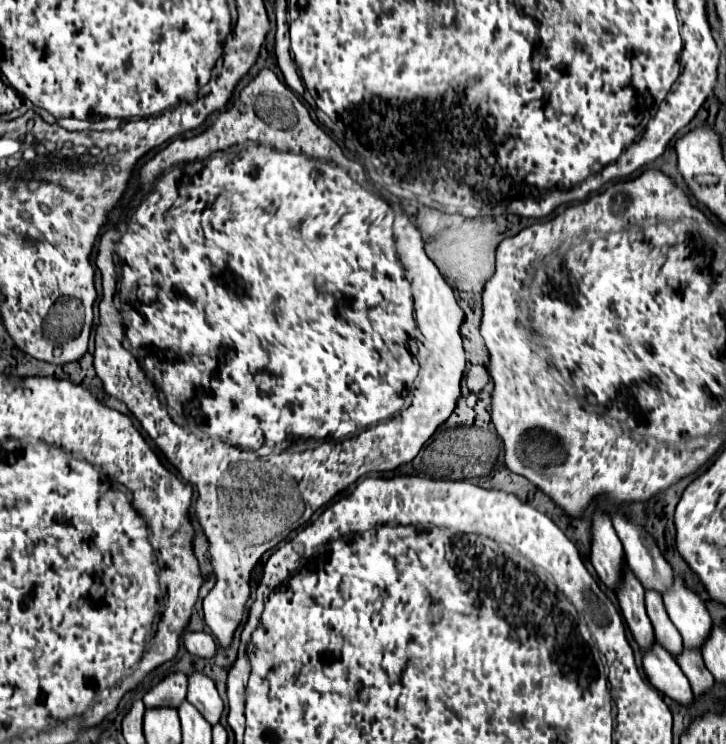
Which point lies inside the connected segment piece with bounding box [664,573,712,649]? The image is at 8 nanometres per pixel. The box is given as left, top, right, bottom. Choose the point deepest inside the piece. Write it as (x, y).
(687, 611)

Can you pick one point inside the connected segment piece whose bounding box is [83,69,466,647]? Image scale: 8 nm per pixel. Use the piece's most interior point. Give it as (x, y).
(246, 374)

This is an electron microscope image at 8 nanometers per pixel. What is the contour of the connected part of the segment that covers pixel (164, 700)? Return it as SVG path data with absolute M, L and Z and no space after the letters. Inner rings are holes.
M172 673L144 695L144 703L146 707L160 707L160 705L178 707L184 697L186 697L186 675Z

